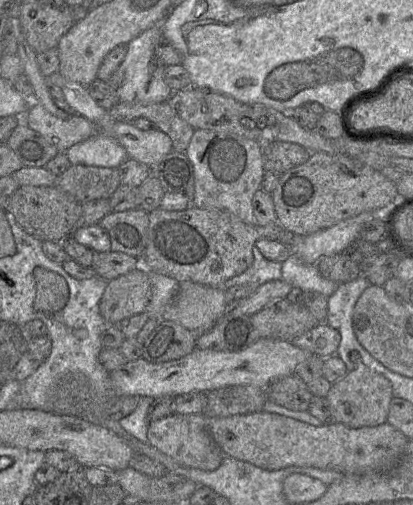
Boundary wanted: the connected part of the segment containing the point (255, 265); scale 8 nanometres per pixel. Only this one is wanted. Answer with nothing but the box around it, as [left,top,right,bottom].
[222,246,282,303]

